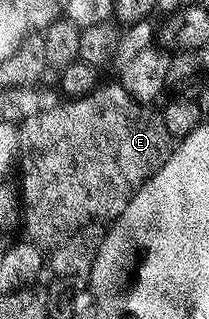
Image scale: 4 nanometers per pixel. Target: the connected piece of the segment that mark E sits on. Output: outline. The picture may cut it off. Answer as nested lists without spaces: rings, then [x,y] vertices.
[[[121,83],[114,85],[106,85],[95,88],[94,92],[87,94],[79,99],[70,99],[65,103],[59,103],[56,107],[52,107],[52,111],[40,111],[40,115],[32,115],[27,121],[21,122],[18,131],[18,160],[20,162],[20,221],[24,226],[25,236],[43,251],[53,251],[64,238],[70,237],[75,233],[81,225],[89,225],[91,223],[106,223],[111,219],[118,217],[120,211],[124,211],[124,207],[128,207],[128,203],[132,199],[132,195],[136,195],[143,183],[145,183],[158,168],[166,162],[170,157],[172,148],[172,138],[168,127],[164,127],[164,119],[161,112],[157,108],[151,107],[149,104],[132,99],[132,95],[128,95],[128,91],[124,91]]]

